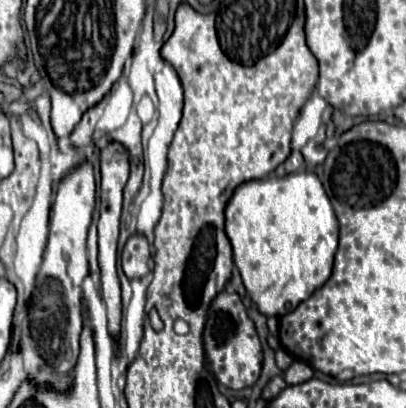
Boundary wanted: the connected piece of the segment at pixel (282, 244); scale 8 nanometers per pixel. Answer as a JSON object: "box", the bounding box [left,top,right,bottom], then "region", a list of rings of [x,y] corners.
{"box":[226,172,338,318],"region":[[[294,172],[282,178],[268,177],[240,184],[226,206],[226,234],[246,292],[264,316],[280,318],[292,312],[332,274],[334,252],[338,246],[338,220],[322,182],[314,172]]]}

